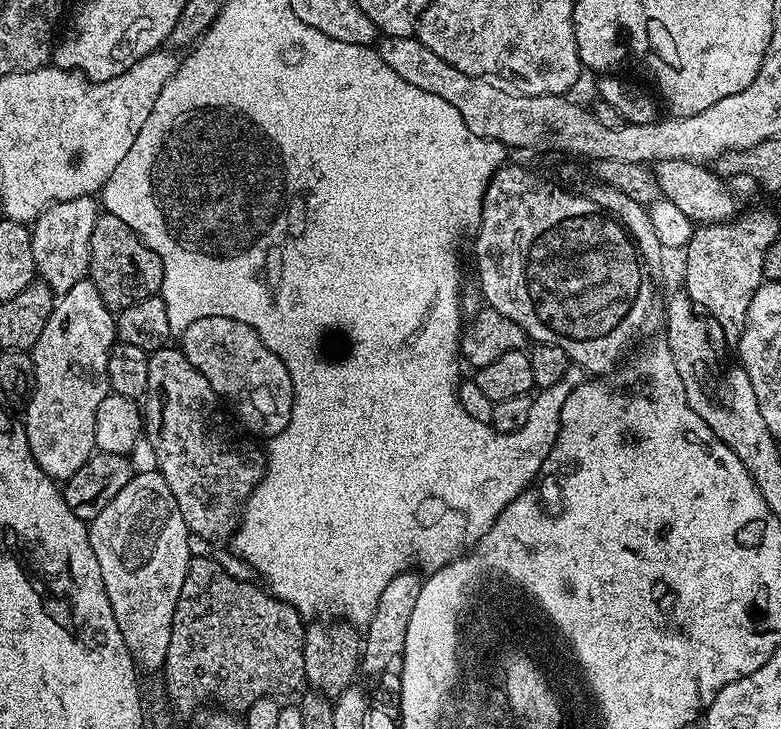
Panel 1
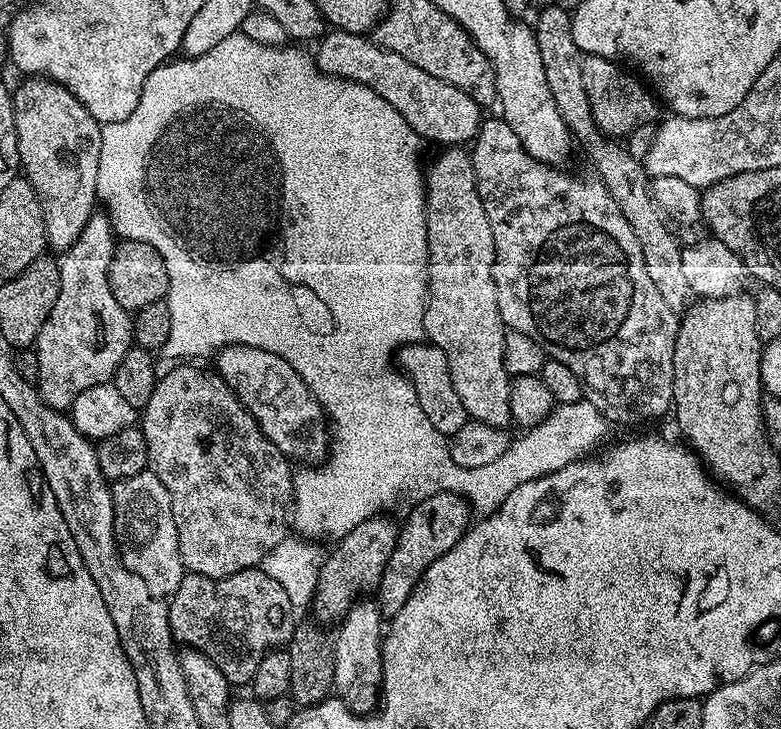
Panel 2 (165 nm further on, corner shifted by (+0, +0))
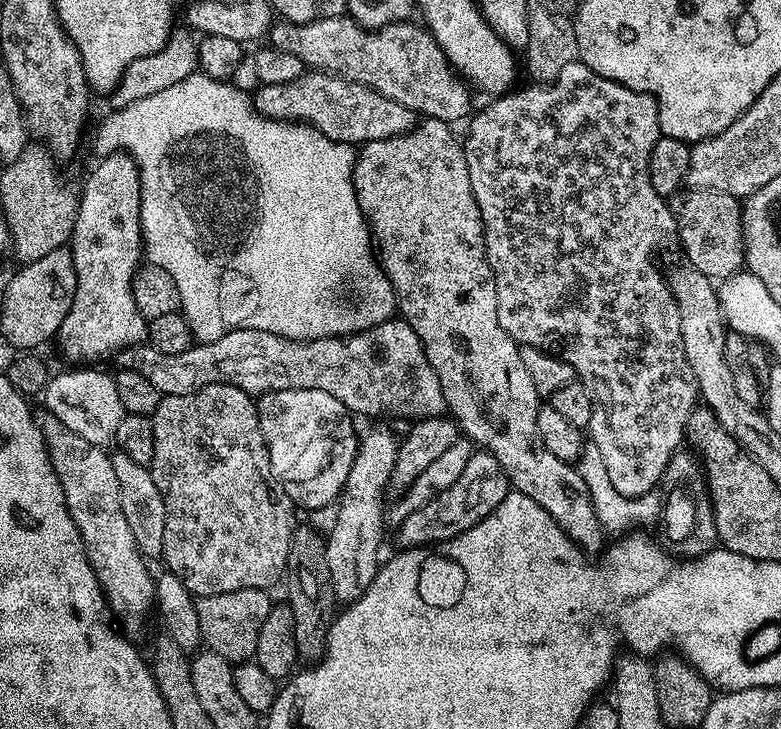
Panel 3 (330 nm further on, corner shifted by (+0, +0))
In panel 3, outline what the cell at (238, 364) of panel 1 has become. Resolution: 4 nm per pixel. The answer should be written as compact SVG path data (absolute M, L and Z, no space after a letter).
M323 390L266 392L259 397L256 409L260 415L266 450L270 454L270 470L292 499L293 505L300 507L301 504L304 510L311 510L333 503L344 488L350 466L356 457L358 432L352 429L353 413L346 406L342 406L338 398Z

